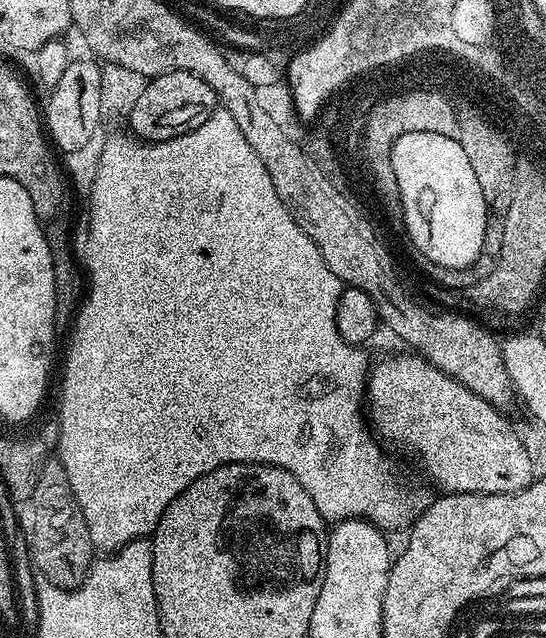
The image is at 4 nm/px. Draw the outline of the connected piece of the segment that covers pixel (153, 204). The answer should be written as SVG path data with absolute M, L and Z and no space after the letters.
M220 107L217 108L217 113L216 110L209 112L206 123L202 123L194 131L182 134L181 137L151 143L139 139L131 140L128 142L113 140L110 145L110 153L111 156L116 156L116 165L101 163L95 167L92 173L94 174L92 177L92 210L88 213L88 238L84 241L84 263L82 261L83 268L86 270L86 296L75 314L74 324L70 329L72 342L68 345L68 358L64 361L64 386L60 389L60 409L58 409L58 416L62 419L62 458L64 459L62 467L65 469L66 479L69 480L74 499L77 500L78 507L85 516L90 539L95 548L100 551L115 551L123 545L128 545L131 541L147 538L162 519L166 507L170 507L170 503L174 499L178 499L178 495L182 495L182 491L186 491L186 487L190 483L194 483L194 479L198 479L203 473L214 471L219 465L277 465L280 469L290 471L290 475L294 475L294 479L298 479L298 483L302 483L302 487L306 487L310 499L314 499L314 507L318 507L325 522L335 523L347 521L349 517L358 517L371 521L381 531L407 530L421 512L422 504L420 505L419 499L400 482L399 475L392 470L391 463L384 458L383 451L376 446L377 438L366 428L362 402L366 397L370 360L368 361L367 355L364 354L365 350L361 346L346 343L346 339L342 339L342 335L338 331L336 312L342 282L338 279L338 275L334 275L334 271L330 271L330 267L326 267L326 263L322 259L318 247L310 239L310 235L306 235L306 231L302 231L302 227L298 227L298 223L294 223L290 211L282 203L282 199L278 199L278 191L274 191L274 183L270 183L270 175L266 171L266 167L262 167L258 155L254 155L254 147L250 147L250 143L246 143L246 135L242 135L242 131L238 131L238 123L234 123L234 115L230 115L223 107Z

